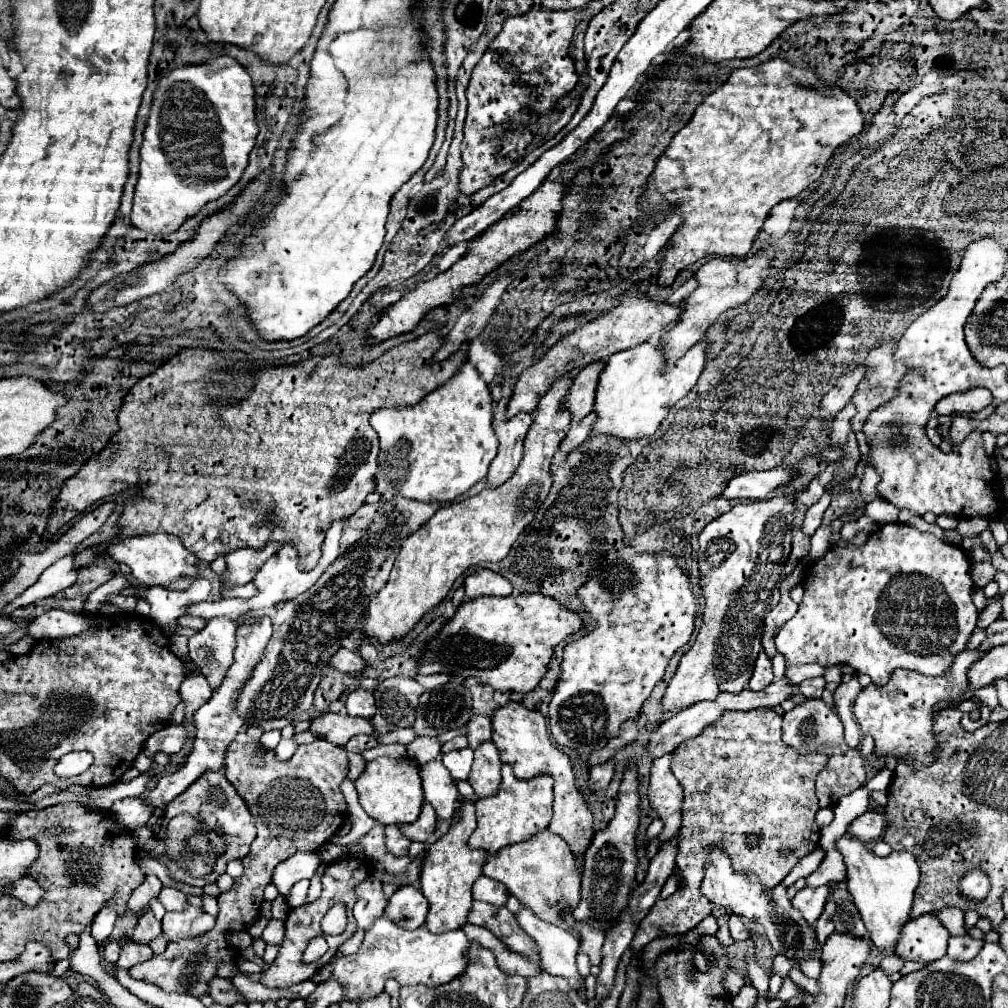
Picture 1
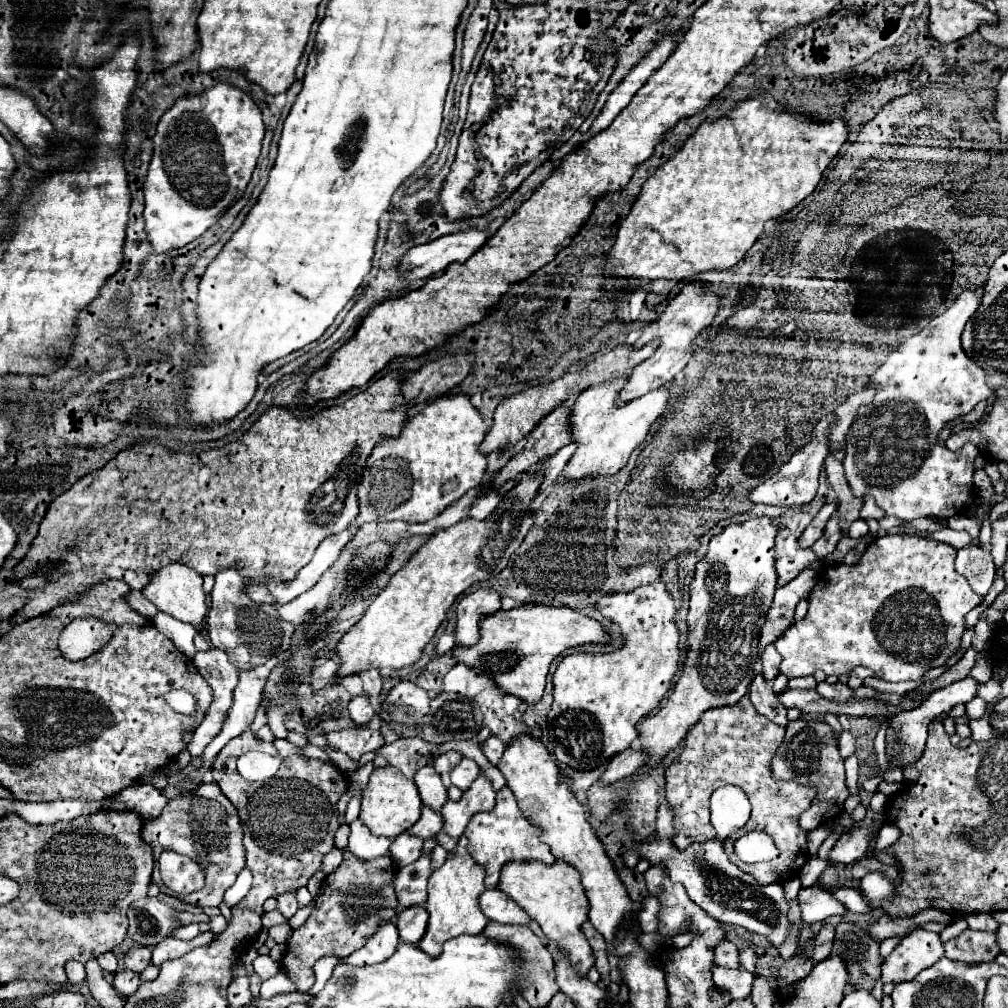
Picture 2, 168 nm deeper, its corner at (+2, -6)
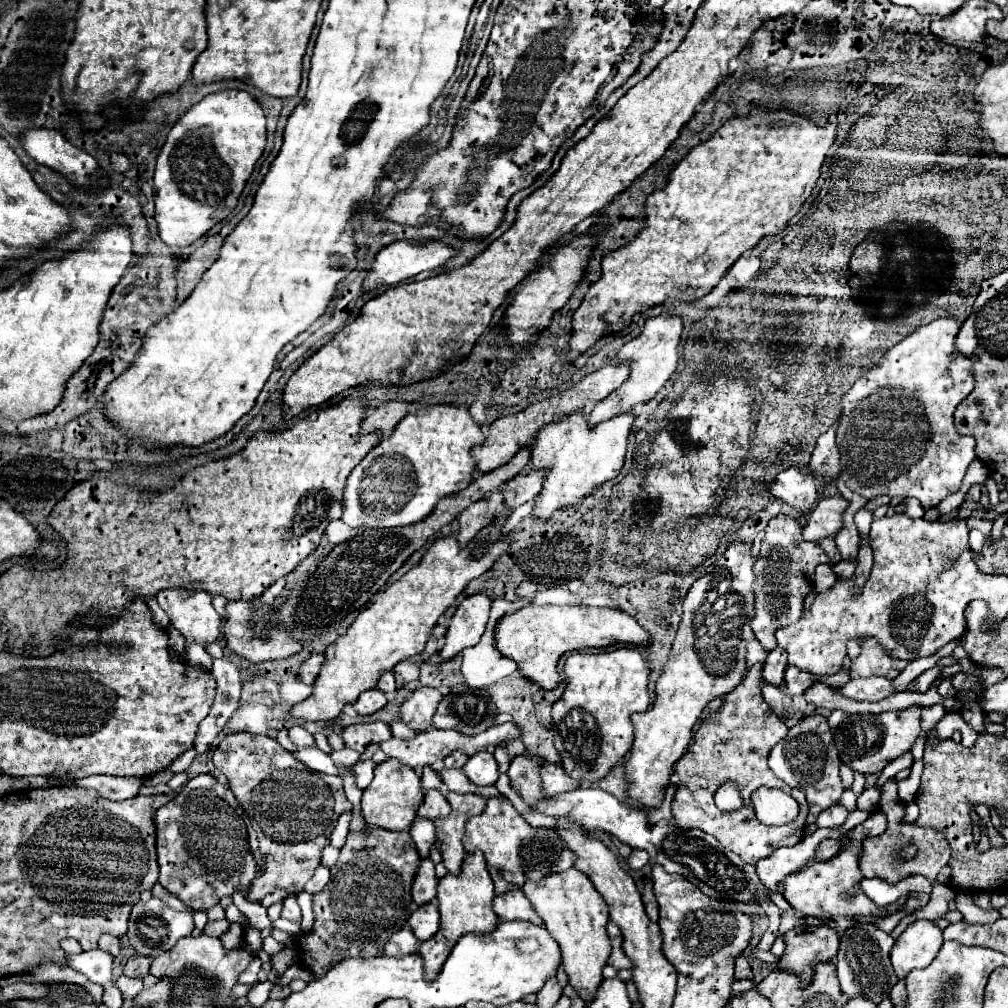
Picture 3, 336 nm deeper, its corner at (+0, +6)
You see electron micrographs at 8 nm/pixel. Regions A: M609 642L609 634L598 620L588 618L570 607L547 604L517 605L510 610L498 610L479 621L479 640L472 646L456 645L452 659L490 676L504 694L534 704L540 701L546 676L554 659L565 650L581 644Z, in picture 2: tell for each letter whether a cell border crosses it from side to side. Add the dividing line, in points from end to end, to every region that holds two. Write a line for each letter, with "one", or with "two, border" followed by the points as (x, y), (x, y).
A: one

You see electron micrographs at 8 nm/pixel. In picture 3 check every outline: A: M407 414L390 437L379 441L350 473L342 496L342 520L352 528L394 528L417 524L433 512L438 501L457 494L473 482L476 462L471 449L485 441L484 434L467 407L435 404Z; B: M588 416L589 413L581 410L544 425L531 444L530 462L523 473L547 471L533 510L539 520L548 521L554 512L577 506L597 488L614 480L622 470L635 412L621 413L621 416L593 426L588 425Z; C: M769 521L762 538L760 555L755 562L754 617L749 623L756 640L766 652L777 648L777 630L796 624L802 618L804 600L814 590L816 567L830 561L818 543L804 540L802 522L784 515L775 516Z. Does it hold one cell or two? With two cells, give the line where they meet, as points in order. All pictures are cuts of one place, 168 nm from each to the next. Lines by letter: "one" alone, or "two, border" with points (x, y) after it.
A: one
B: one
C: one

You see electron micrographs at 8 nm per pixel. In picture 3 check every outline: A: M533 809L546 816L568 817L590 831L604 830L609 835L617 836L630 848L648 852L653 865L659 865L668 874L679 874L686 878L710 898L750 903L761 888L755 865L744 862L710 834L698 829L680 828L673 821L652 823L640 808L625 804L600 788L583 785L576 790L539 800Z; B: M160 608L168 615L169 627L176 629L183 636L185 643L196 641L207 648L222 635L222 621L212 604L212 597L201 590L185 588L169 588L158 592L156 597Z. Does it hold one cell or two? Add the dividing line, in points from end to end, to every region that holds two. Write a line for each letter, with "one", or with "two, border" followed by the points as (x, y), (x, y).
A: one
B: one

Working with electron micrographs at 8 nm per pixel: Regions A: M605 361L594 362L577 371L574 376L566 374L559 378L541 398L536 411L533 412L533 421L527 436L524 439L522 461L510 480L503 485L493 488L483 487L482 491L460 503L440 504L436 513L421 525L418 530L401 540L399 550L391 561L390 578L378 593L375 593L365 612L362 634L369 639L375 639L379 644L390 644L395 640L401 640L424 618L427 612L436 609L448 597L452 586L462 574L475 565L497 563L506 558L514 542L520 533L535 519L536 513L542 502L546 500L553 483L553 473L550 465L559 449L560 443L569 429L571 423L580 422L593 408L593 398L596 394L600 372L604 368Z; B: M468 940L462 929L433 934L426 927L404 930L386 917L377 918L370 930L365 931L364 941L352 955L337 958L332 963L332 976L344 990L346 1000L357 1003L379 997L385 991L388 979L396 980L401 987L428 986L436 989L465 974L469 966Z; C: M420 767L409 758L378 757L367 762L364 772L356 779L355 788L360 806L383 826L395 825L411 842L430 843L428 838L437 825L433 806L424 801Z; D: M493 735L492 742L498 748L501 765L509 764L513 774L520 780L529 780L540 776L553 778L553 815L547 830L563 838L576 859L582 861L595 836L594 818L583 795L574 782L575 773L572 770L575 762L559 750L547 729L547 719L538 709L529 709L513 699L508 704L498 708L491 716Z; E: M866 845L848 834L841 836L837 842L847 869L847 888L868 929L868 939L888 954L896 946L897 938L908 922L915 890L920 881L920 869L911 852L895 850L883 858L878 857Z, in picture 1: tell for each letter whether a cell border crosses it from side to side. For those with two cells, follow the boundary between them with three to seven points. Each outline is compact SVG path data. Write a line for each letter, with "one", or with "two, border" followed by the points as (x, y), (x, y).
A: two, border (573, 376), (567, 392), (560, 400), (560, 404), (570, 414), (571, 422)
B: one
C: two, border (424, 801), (418, 817), (410, 823), (403, 823), (399, 826)
D: one
E: one

